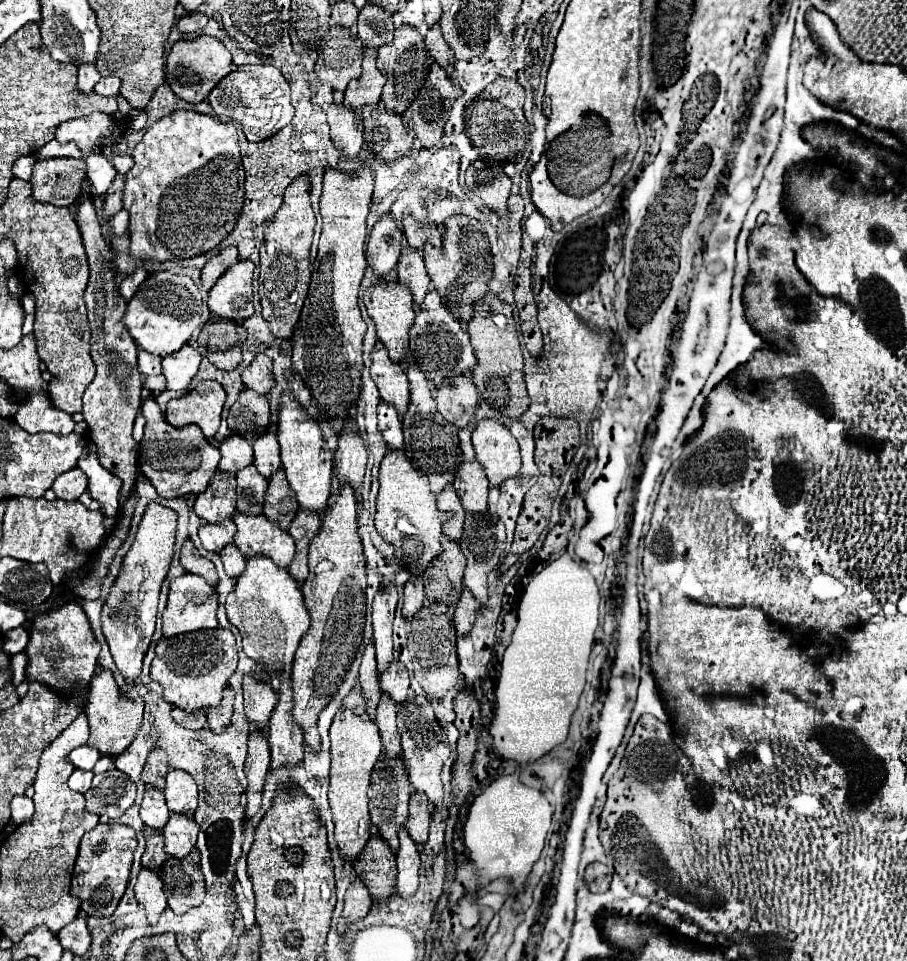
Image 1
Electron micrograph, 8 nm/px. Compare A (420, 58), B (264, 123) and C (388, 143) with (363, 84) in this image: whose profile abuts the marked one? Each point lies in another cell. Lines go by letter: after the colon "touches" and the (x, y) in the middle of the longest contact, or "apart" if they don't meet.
A: touches (381, 71)
B: apart
C: touches (369, 104)

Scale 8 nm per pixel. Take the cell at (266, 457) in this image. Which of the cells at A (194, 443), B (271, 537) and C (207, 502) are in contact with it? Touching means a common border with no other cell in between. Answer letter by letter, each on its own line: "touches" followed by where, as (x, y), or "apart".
A: apart
B: apart
C: apart

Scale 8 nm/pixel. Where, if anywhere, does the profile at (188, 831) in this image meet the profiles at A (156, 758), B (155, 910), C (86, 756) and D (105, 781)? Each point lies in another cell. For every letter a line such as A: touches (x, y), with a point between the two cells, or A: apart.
A: apart
B: apart
C: apart
D: apart

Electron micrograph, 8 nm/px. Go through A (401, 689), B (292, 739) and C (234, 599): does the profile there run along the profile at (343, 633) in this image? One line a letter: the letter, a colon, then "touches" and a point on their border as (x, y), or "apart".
A: apart
B: touches (293, 708)
C: touches (309, 622)

